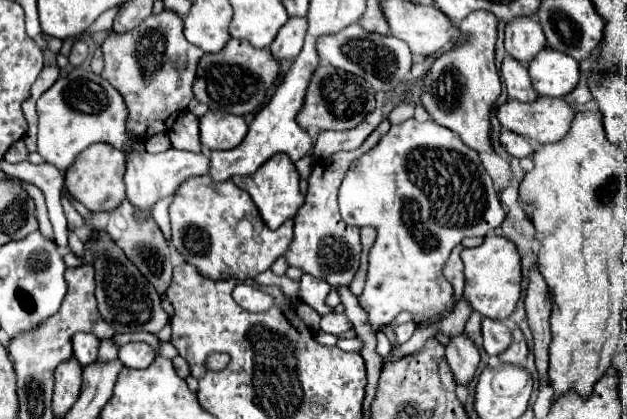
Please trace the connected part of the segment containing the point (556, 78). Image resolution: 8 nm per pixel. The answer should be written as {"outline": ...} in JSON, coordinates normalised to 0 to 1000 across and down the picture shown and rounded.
{"outline":[[[869,110],[841,153],[847,200],[860,229],[898,234],[923,196],[923,148],[892,119]]]}

